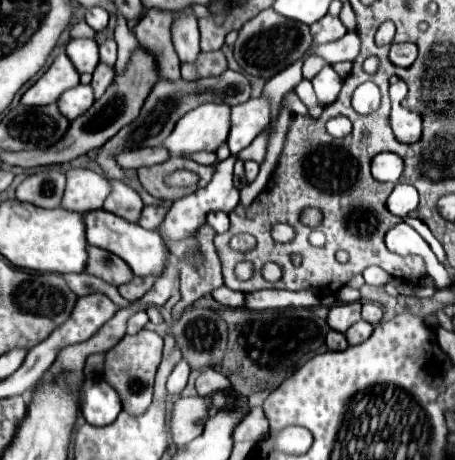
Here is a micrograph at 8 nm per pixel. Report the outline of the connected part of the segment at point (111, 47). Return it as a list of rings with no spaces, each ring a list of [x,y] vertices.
[[[106,39],[100,45],[100,63],[106,63],[106,65],[116,63],[116,41],[114,39]]]

